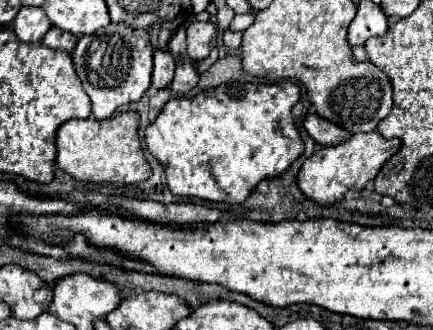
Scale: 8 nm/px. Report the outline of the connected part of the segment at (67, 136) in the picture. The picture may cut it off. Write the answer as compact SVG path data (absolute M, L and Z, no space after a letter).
M119 113L111 119L69 119L57 129L57 167L77 181L139 183L151 175L151 167L139 145L139 115Z

